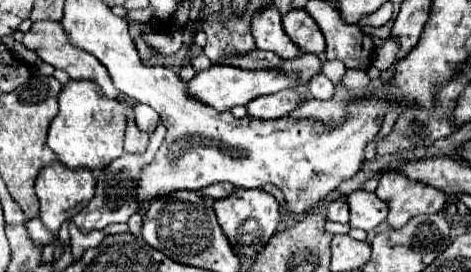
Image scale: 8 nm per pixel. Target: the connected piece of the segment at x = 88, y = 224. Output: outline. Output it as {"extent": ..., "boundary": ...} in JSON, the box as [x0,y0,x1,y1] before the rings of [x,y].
{"extent":[72,121,167,233],"boundary":[[[160,121],[154,133],[152,133],[152,137],[150,137],[150,145],[148,145],[146,153],[140,153],[140,155],[124,153],[122,157],[118,157],[116,161],[112,161],[112,165],[108,165],[108,167],[104,167],[102,171],[96,173],[96,195],[94,195],[94,199],[76,217],[72,217],[72,223],[82,233],[88,233],[92,229],[102,231],[110,223],[126,223],[130,219],[130,215],[134,215],[138,211],[138,205],[134,201],[134,189],[136,189],[138,177],[140,177],[142,169],[154,159],[160,143],[165,139],[166,131],[167,129],[163,125],[163,122]]]}

